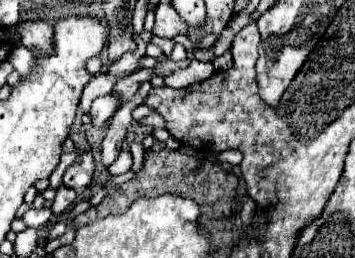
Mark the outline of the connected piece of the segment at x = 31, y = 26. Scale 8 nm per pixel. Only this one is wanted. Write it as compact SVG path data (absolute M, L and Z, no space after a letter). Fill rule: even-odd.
M29 18L29 20L21 20L17 24L17 30L21 34L21 40L23 40L23 46L27 46L29 50L37 46L37 50L45 50L49 52L51 50L51 36L53 36L53 26L51 22L43 20L43 18Z

